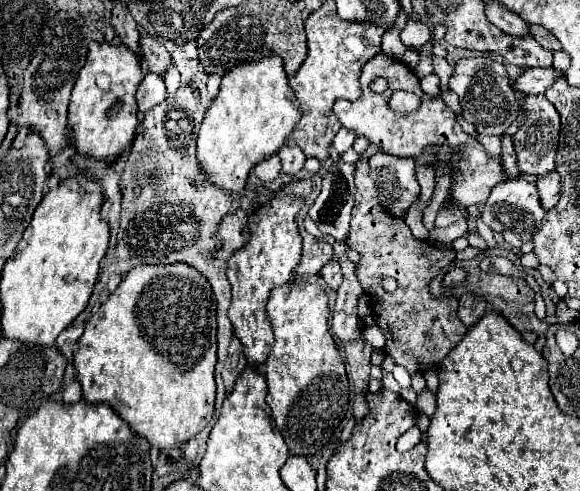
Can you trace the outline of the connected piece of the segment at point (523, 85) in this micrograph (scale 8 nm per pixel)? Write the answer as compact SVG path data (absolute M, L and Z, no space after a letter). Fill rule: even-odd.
M527 68L513 84L513 88L521 94L527 94L527 96L533 96L533 94L543 94L551 84L553 84L553 78L557 76L559 72L553 70L553 68Z

